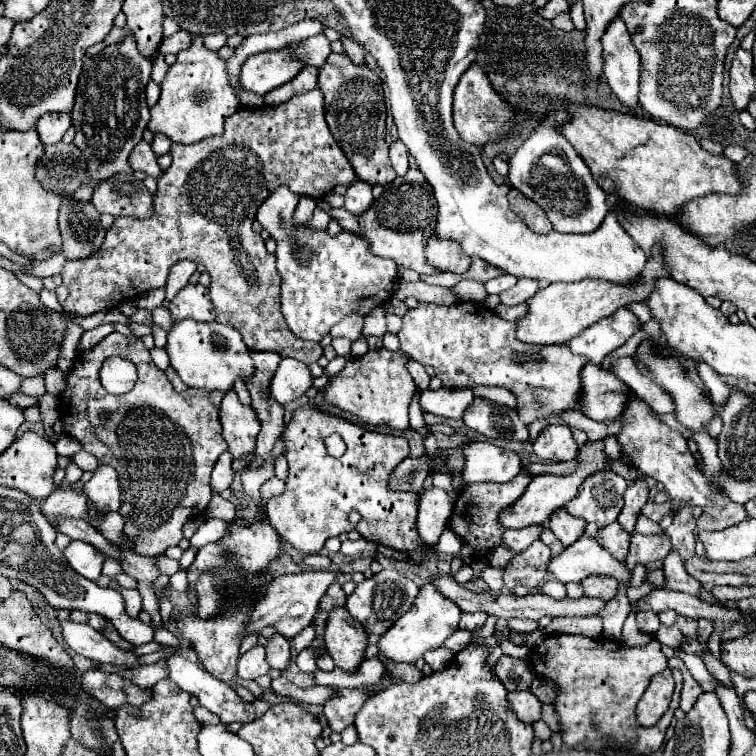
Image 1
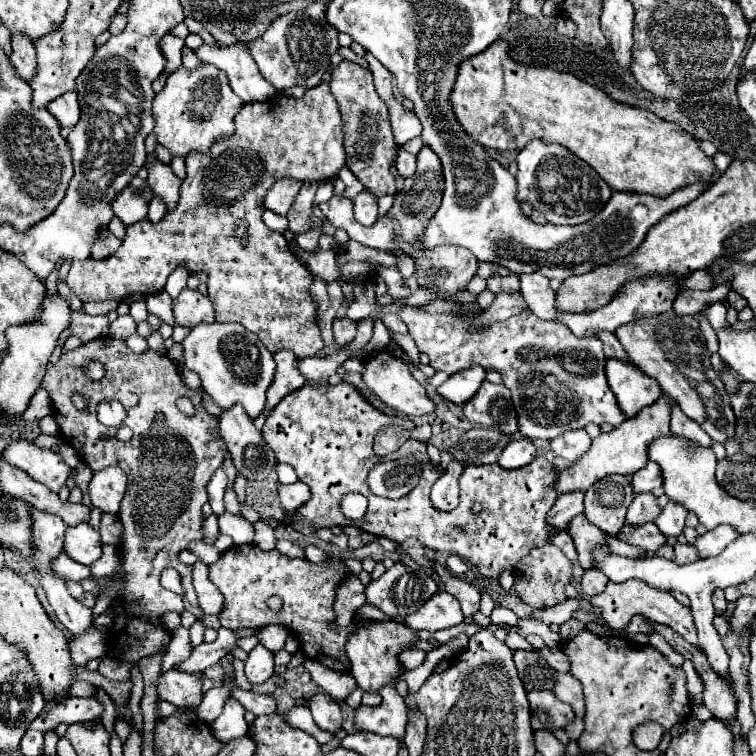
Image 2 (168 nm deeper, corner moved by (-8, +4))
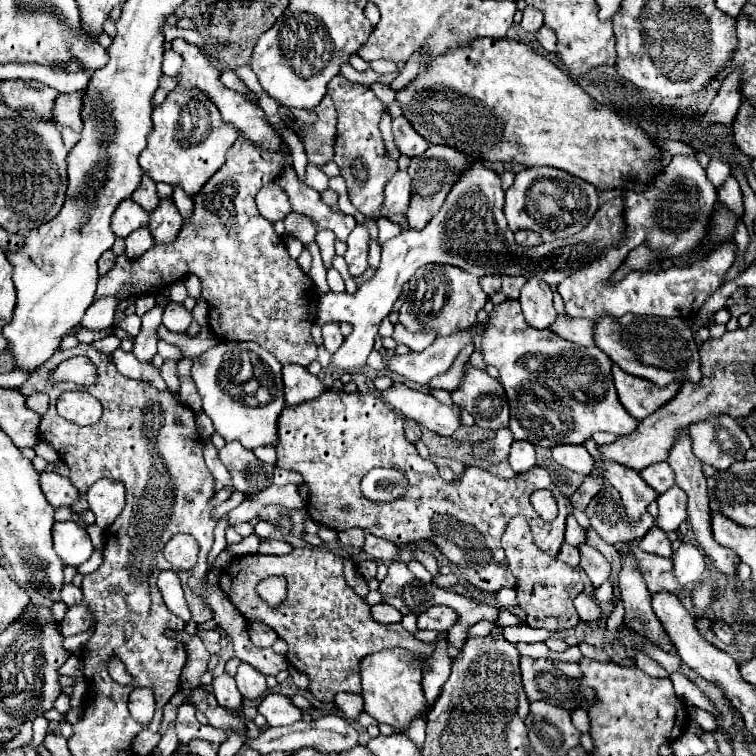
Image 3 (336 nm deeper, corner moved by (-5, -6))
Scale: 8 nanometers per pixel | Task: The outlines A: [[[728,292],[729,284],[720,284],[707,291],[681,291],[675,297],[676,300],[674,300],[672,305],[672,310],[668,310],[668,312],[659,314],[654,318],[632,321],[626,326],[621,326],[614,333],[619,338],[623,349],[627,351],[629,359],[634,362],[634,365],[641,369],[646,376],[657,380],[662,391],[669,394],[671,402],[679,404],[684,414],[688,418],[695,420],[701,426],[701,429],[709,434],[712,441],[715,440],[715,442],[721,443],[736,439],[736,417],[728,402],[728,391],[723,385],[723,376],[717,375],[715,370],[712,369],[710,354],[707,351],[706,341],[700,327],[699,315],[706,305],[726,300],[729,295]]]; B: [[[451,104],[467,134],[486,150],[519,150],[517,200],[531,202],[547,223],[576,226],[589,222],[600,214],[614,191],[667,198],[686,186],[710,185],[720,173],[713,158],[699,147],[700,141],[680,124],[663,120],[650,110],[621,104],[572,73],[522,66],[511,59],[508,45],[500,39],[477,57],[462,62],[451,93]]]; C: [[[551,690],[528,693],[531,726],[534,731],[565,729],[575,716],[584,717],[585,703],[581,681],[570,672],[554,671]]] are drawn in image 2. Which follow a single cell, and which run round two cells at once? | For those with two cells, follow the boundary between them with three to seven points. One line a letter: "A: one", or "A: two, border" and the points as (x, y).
A: two, border (672, 308), (678, 315), (695, 314), (698, 316)
B: two, border (520, 151), (533, 138), (561, 143), (586, 161), (613, 191)
C: two, border (550, 690), (563, 701), (576, 714)

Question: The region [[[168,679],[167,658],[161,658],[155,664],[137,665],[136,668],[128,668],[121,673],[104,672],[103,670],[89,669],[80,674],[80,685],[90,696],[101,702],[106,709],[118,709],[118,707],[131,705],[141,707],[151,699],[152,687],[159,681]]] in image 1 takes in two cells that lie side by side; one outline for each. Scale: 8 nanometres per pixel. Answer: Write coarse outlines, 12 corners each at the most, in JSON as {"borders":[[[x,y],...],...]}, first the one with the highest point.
{"borders":[[[167,658],[155,664],[137,665],[120,677],[152,688],[168,679]],[[98,669],[80,674],[80,685],[106,709],[141,707],[153,695]]]}

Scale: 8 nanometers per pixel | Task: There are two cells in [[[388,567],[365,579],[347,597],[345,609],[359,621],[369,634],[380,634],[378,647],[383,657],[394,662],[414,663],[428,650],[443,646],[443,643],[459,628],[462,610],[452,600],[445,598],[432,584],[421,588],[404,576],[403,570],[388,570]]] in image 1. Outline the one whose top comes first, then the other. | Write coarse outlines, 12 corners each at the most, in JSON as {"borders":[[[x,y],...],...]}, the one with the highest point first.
{"borders":[[[388,567],[365,579],[345,609],[369,634],[385,634],[420,587]],[[432,584],[381,635],[394,662],[414,663],[459,628],[462,610]]]}

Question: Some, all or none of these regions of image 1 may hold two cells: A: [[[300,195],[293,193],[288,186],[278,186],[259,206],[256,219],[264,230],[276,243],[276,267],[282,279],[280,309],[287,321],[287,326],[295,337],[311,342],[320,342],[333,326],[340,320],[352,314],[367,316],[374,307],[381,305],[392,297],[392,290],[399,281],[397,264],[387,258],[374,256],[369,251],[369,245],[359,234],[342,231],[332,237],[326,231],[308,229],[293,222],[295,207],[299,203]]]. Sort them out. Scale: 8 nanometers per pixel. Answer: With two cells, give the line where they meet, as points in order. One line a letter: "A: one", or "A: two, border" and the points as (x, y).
A: one

